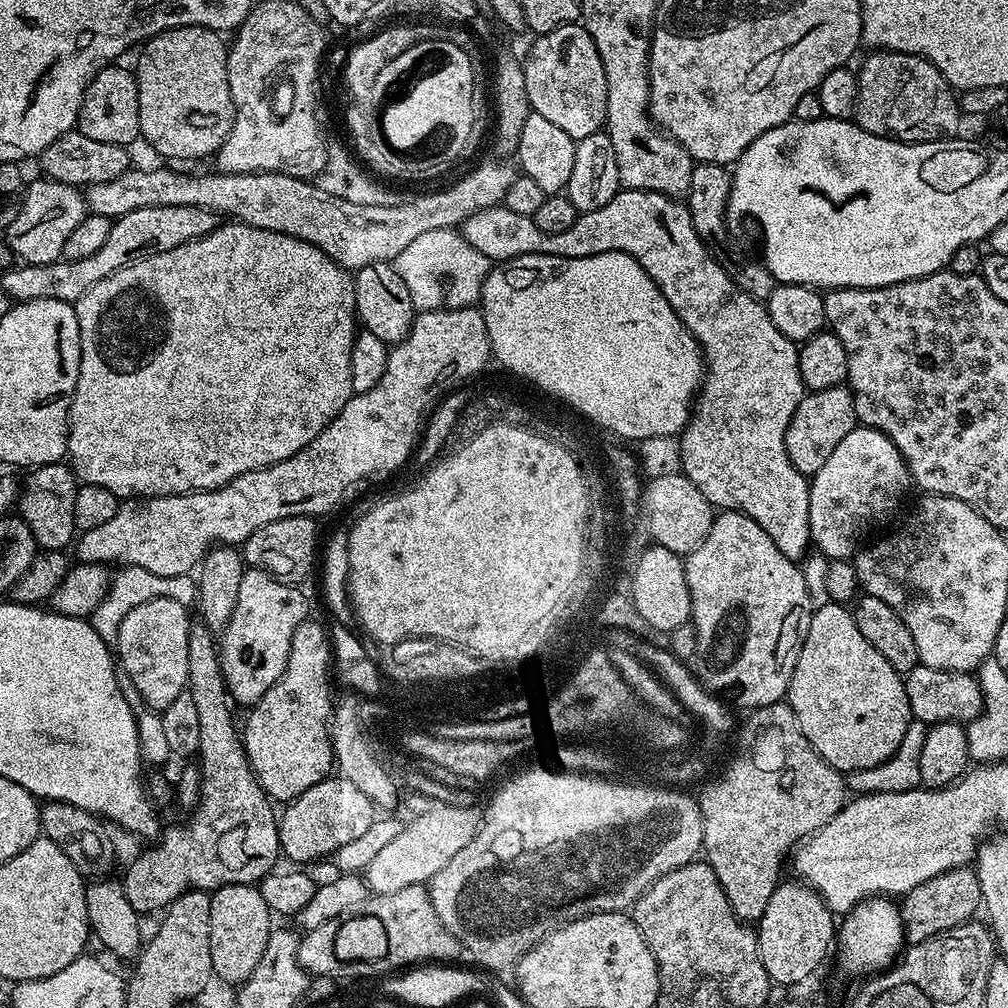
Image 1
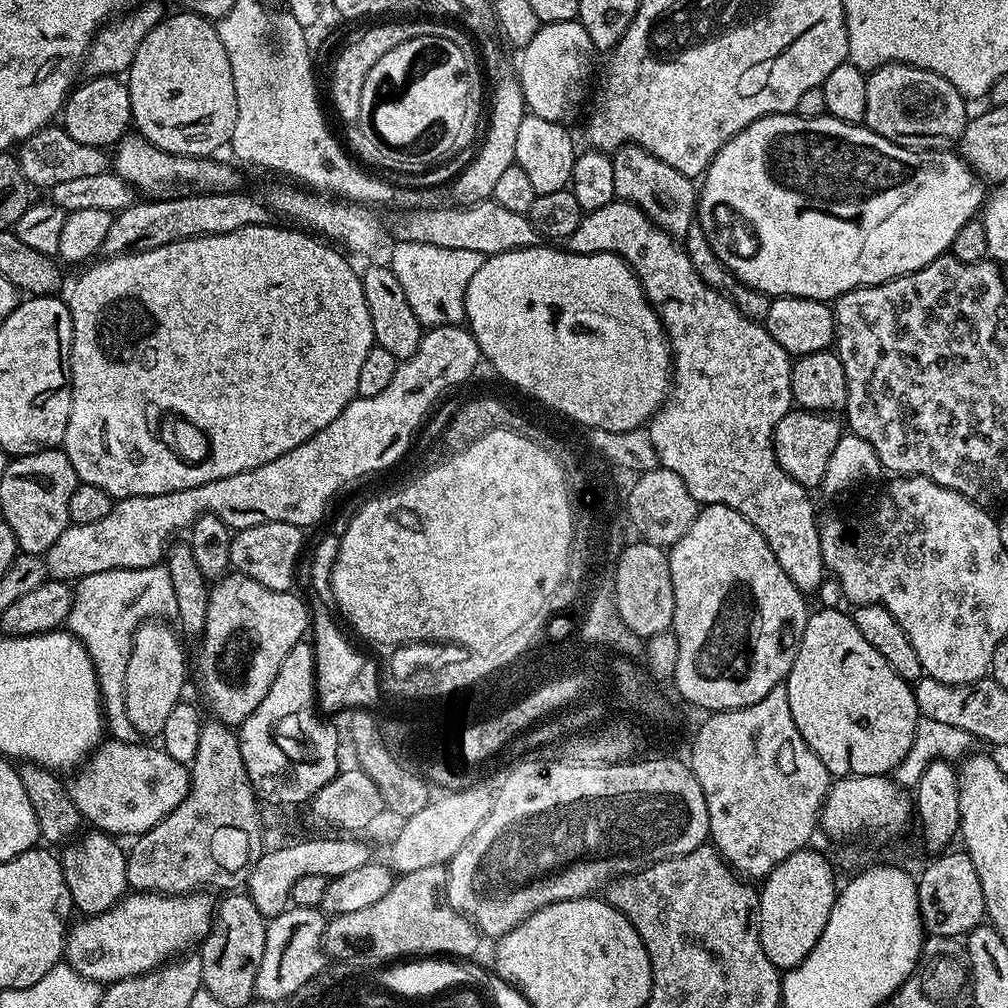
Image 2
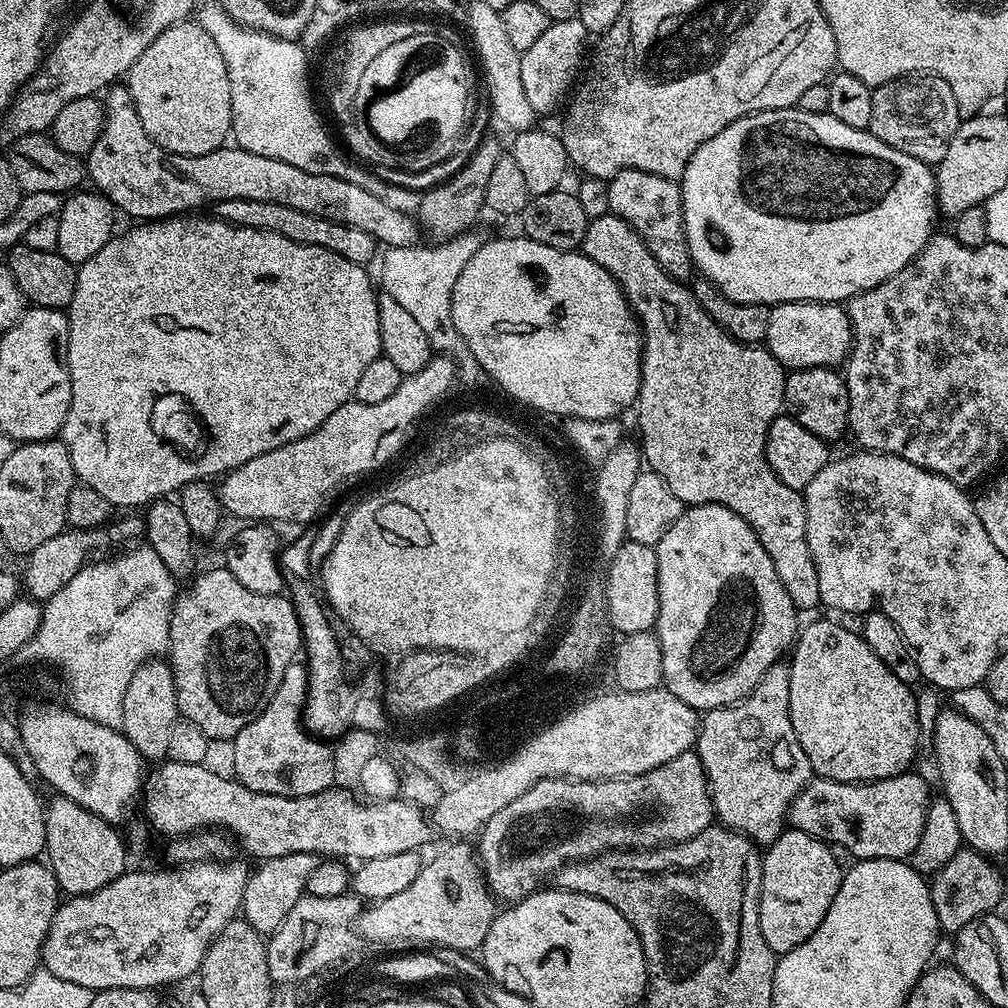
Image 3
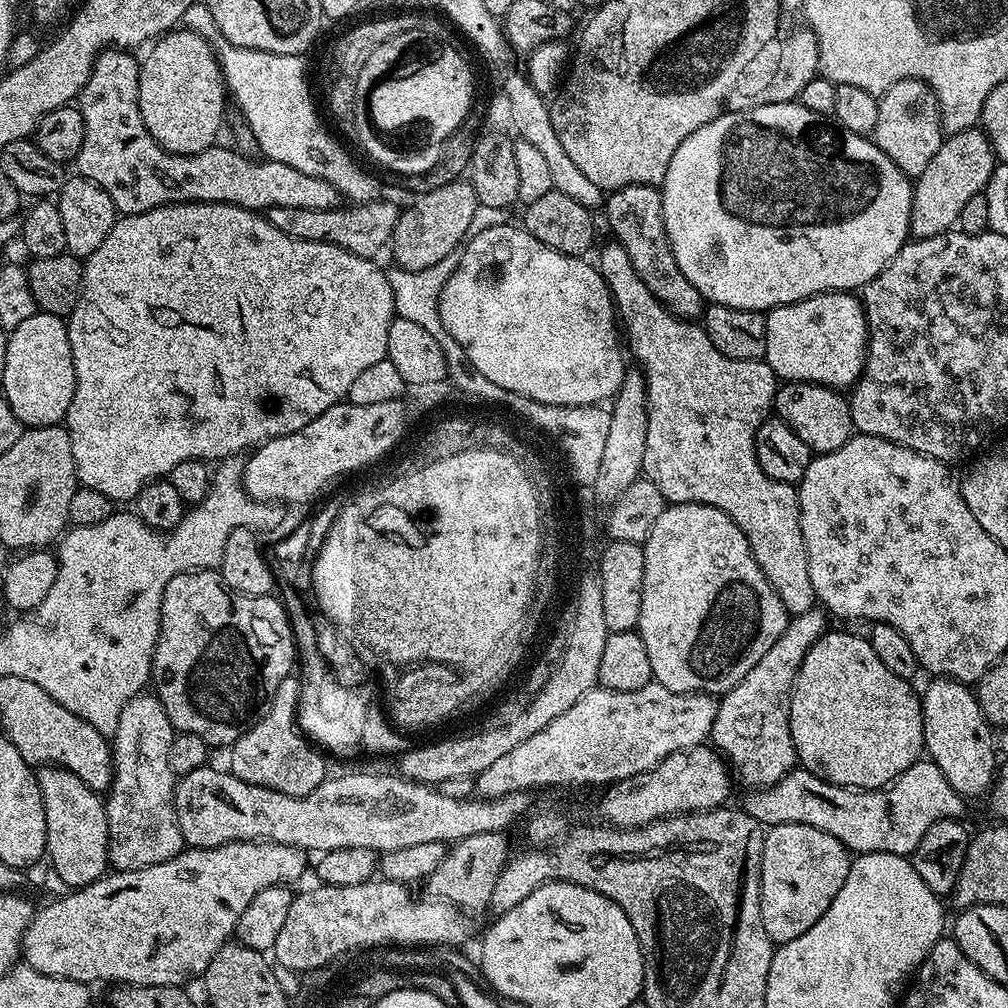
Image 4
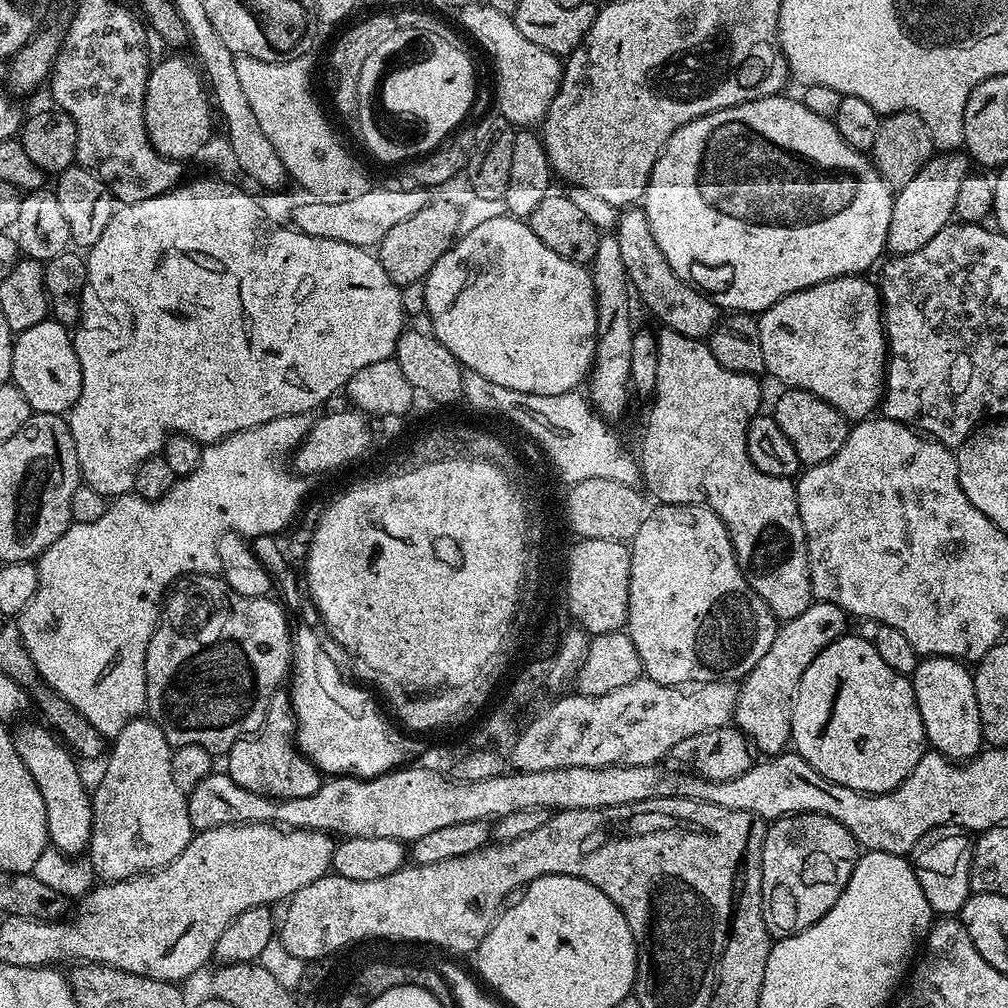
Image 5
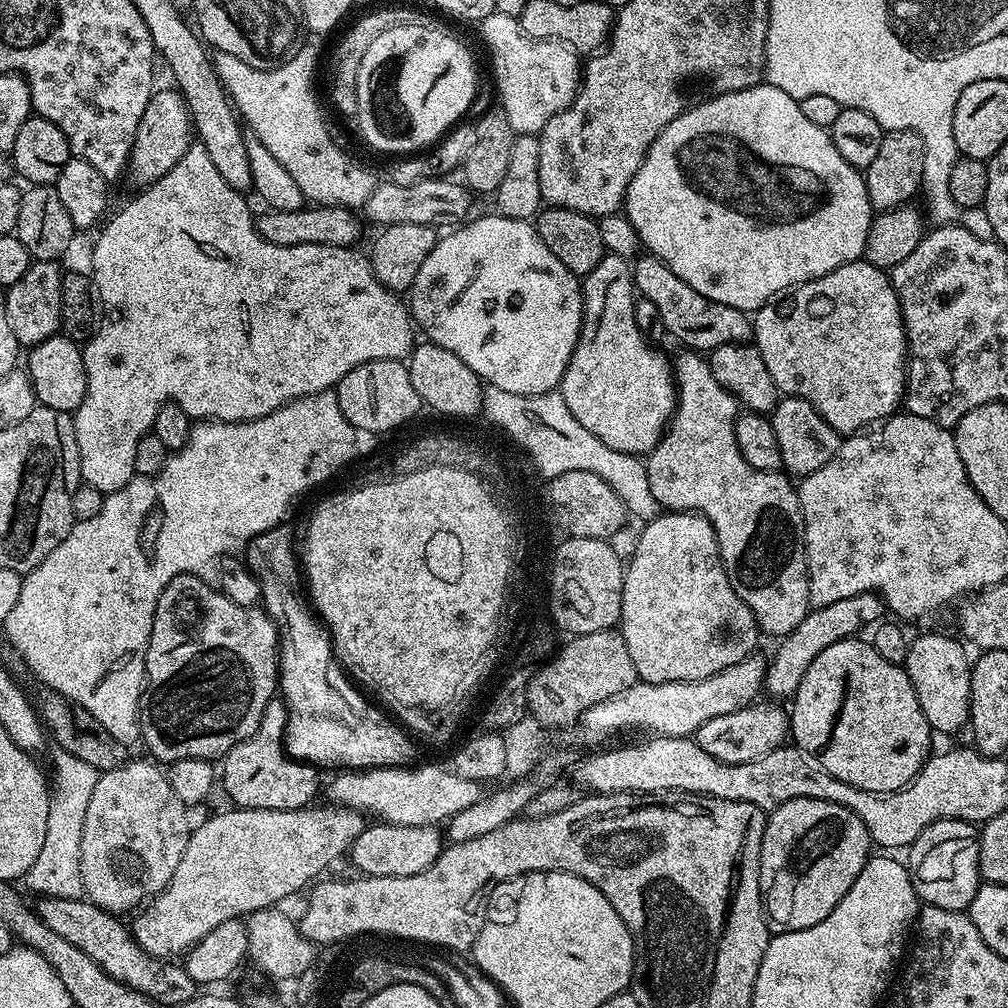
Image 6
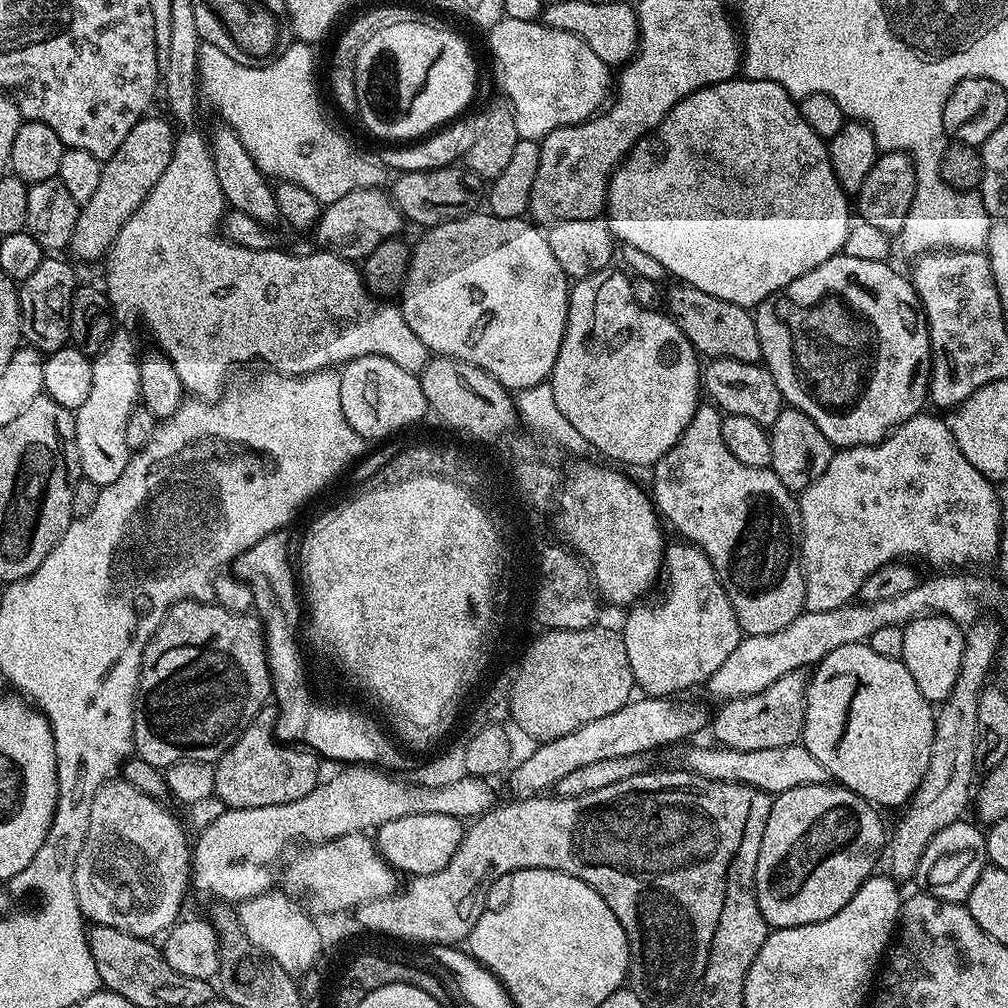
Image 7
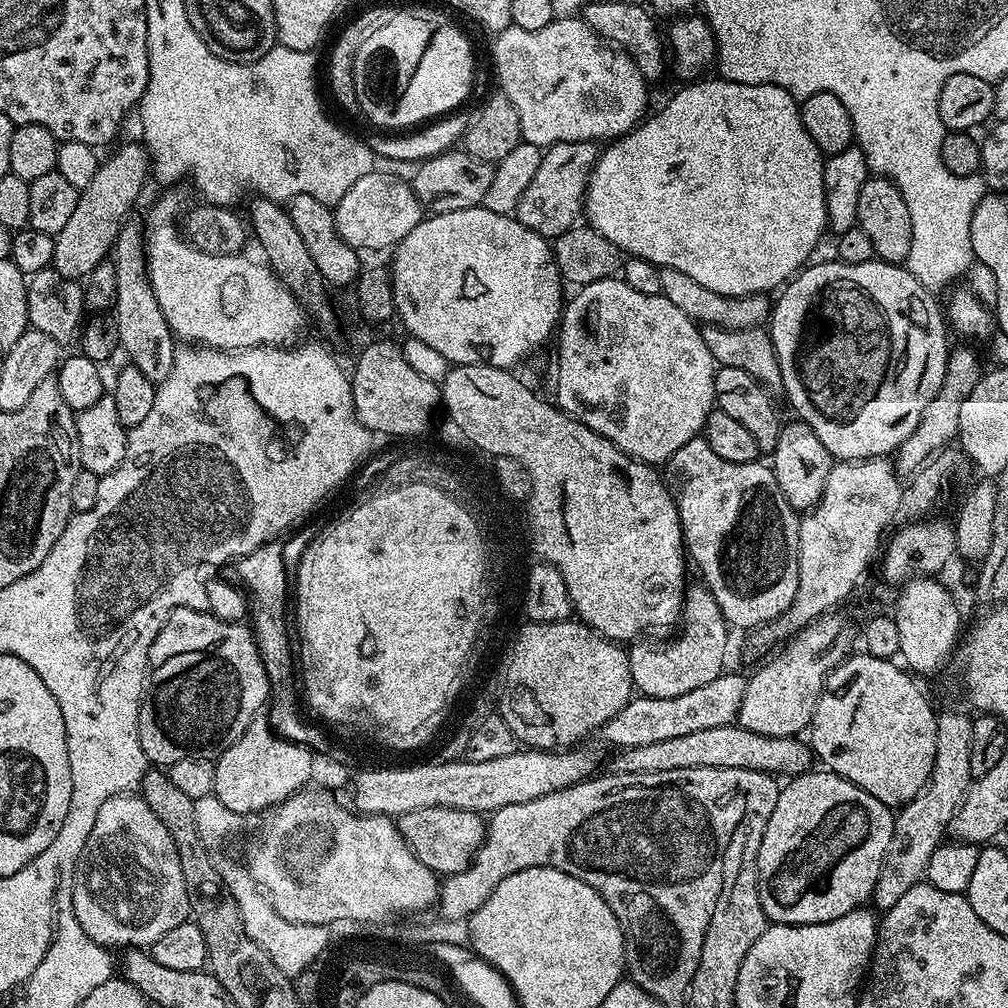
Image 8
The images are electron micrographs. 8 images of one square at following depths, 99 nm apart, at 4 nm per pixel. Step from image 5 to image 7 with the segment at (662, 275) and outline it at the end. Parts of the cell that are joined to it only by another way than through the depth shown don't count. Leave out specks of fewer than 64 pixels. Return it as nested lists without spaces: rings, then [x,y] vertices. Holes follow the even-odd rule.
[[[683,282],[675,286],[677,288],[667,289],[666,292],[667,311],[701,357],[717,360],[729,356],[738,362],[751,364],[763,361],[762,342],[758,342],[756,317],[749,309],[734,302],[726,302],[722,298],[714,298],[714,294],[706,294]]]

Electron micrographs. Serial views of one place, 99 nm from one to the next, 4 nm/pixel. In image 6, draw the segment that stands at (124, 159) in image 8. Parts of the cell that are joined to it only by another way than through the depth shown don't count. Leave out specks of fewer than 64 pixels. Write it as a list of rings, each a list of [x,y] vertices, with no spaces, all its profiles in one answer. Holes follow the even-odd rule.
[[[153,91],[148,99],[146,110],[142,110],[142,122],[138,122],[138,130],[134,134],[134,146],[130,150],[130,158],[126,169],[127,179],[132,179],[136,186],[153,184],[158,178],[162,178],[178,161],[182,154],[194,142],[194,129],[192,118],[188,113],[188,107],[184,97],[179,91],[172,92]]]

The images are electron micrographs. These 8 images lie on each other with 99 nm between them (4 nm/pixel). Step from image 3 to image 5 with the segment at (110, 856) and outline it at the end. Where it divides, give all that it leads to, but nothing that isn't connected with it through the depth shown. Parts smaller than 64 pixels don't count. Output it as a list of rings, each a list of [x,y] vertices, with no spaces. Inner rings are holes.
[[[40,722],[15,728],[12,741],[18,750],[18,758],[22,758],[22,766],[30,770],[30,778],[34,778],[38,794],[42,794],[51,847],[69,858],[79,857],[79,852],[81,855],[87,849],[92,833],[92,798],[89,785],[87,788],[80,777],[81,765],[77,757],[65,747],[52,728]]]

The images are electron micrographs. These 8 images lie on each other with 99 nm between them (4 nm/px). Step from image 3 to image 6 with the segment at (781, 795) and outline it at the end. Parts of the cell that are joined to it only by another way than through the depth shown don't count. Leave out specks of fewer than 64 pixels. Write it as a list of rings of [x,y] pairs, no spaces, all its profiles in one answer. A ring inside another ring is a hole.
[[[863,592],[854,594],[854,598],[842,598],[839,602],[830,602],[830,606],[821,608],[813,607],[802,622],[793,632],[779,641],[776,653],[770,656],[768,660],[768,669],[764,675],[763,691],[769,692],[769,697],[780,698],[776,696],[785,696],[791,698],[795,696],[806,670],[810,670],[810,662],[826,650],[826,646],[834,646],[834,642],[839,640],[851,640],[864,627],[875,625],[881,619],[880,615],[885,615],[886,609],[883,600],[876,592]]]

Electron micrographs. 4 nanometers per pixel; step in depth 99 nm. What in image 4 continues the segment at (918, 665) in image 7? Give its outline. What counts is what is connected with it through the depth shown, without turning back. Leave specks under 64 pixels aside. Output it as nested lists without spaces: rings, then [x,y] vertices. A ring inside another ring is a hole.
[[[932,678],[929,681],[920,701],[927,759],[936,763],[942,774],[946,774],[946,782],[954,786],[959,796],[983,797],[991,789],[998,771],[994,729],[982,714],[975,691],[969,685],[947,678]]]

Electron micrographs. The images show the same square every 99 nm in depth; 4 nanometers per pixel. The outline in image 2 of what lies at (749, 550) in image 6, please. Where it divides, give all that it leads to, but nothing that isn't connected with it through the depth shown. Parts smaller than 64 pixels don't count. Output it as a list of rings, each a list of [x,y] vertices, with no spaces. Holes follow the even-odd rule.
[[[612,199],[608,205],[601,206],[593,212],[585,212],[578,222],[578,230],[574,230],[574,234],[570,234],[566,244],[573,252],[609,252],[625,260],[634,270],[638,282],[644,288],[646,298],[652,303],[652,309],[656,311],[658,318],[664,324],[664,333],[668,335],[668,345],[672,347],[670,395],[646,425],[650,434],[650,442],[654,442],[654,450],[660,459],[660,467],[674,470],[674,474],[678,474],[678,478],[682,478],[682,482],[686,482],[686,490],[690,490],[690,494],[696,500],[697,505],[721,504],[722,506],[730,506],[730,510],[738,510],[738,514],[742,514],[742,518],[749,520],[758,530],[758,534],[762,534],[762,538],[766,538],[774,558],[778,558],[778,566],[782,566],[782,570],[786,570],[790,582],[794,582],[794,586],[798,586],[798,590],[805,594],[818,591],[824,576],[826,580],[826,569],[822,558],[820,524],[818,519],[816,520],[816,508],[812,505],[811,498],[808,497],[811,496],[809,489],[803,488],[798,482],[794,482],[794,478],[790,478],[790,474],[786,474],[786,470],[782,470],[782,466],[778,466],[772,445],[774,426],[778,426],[780,419],[787,412],[791,412],[794,407],[792,391],[790,390],[793,357],[789,356],[788,351],[782,346],[778,346],[778,342],[774,342],[774,338],[770,338],[768,329],[764,327],[763,323],[746,318],[719,287],[707,284],[700,278],[690,262],[685,245],[678,242],[677,237],[662,231],[638,206],[628,204],[624,200]]]

